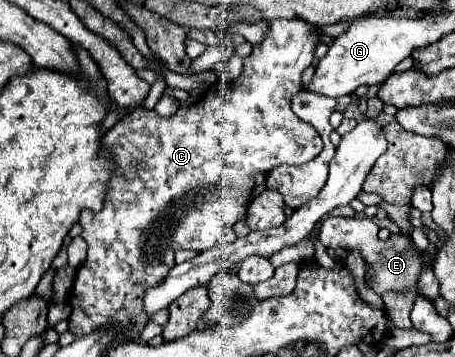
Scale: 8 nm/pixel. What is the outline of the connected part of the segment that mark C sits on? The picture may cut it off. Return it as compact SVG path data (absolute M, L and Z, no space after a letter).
M293 19L293 21L271 21L269 23L267 37L263 39L263 43L261 45L255 45L253 51L251 51L251 55L243 61L241 75L233 82L219 83L219 88L223 87L225 89L216 91L210 88L197 103L193 103L187 109L179 109L169 119L167 117L159 117L155 111L149 111L149 109L135 109L133 113L129 113L127 117L123 117L111 131L107 131L101 137L101 145L105 145L105 149L109 149L109 153L113 153L113 163L117 165L117 173L109 181L109 189L107 189L107 197L105 197L103 209L97 211L97 213L93 213L89 209L83 209L81 211L81 217L79 217L79 223L83 227L83 239L87 241L89 251L87 251L85 263L77 269L77 277L75 277L71 295L69 295L69 305L71 305L69 331L75 337L83 337L83 335L89 335L95 329L117 325L117 329L129 329L127 341L137 341L139 335L141 335L141 331L143 331L143 325L147 323L145 321L147 319L145 317L145 309L143 309L143 303L141 303L141 295L145 295L145 289L151 289L153 285L159 285L167 277L167 273L175 265L175 251L177 249L189 249L189 251L195 251L195 253L203 253L203 251L207 251L207 249L211 249L215 245L227 245L227 243L235 241L233 227L247 213L247 203L249 203L251 191L255 187L255 175L257 173L269 173L273 167L283 165L283 163L287 163L287 165L303 165L303 163L309 163L313 157L317 157L321 153L323 141L321 141L319 133L309 123L301 121L291 111L291 97L295 93L299 93L301 87L303 87L301 85L301 73L305 71L307 65L311 65L317 43L319 43L317 29L311 27L311 25L307 25L301 19Z

